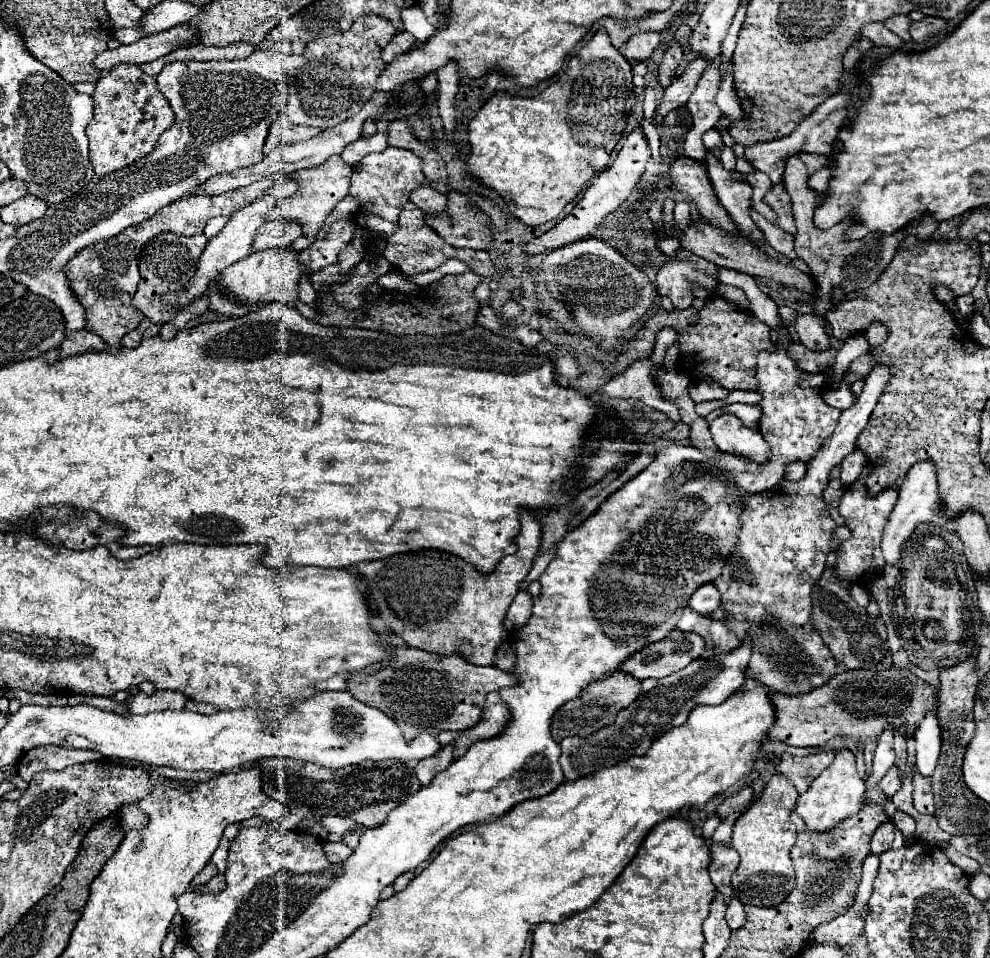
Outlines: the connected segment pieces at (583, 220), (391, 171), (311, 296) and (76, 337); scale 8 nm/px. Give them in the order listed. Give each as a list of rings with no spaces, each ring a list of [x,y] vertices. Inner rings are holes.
[[[639,126],[625,138],[625,142],[623,142],[619,154],[615,156],[613,164],[607,170],[603,170],[601,174],[597,174],[597,178],[593,178],[593,182],[585,190],[579,204],[573,208],[573,212],[565,220],[561,220],[557,226],[553,226],[549,232],[531,240],[525,246],[525,250],[529,254],[541,254],[541,252],[547,252],[547,250],[553,250],[553,248],[559,248],[559,246],[565,246],[565,244],[571,244],[575,240],[581,240],[581,238],[589,236],[593,230],[597,230],[607,220],[607,216],[611,216],[615,210],[619,210],[621,204],[629,198],[631,190],[639,184],[649,160],[651,160],[649,140],[643,134],[643,128]]]
[[[389,146],[387,150],[383,150],[379,154],[367,154],[361,162],[357,162],[351,172],[349,196],[359,202],[359,214],[355,218],[355,232],[353,232],[349,246],[357,248],[361,252],[369,252],[373,248],[375,232],[381,234],[383,238],[389,238],[397,228],[397,224],[391,224],[391,222],[397,222],[401,208],[409,200],[409,192],[419,188],[423,178],[425,176],[421,172],[421,158],[405,148]],[[377,216],[381,216],[383,220]],[[385,220],[389,220],[389,222],[385,222]],[[369,226],[375,232],[369,232]]]
[[[301,274],[301,282],[299,282],[299,300],[309,304],[309,306],[315,306],[317,304],[317,294],[311,286],[311,280],[309,280],[309,274]]]
[[[83,328],[83,330],[71,332],[69,338],[63,340],[59,350],[61,350],[59,356],[73,356],[73,354],[81,354],[87,350],[107,350],[107,344],[101,340],[101,336]]]

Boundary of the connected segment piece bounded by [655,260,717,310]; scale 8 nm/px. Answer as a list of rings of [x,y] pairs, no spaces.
[[[667,260],[655,278],[657,290],[661,296],[671,298],[677,310],[691,308],[693,294],[689,292],[691,284],[701,284],[709,292],[715,290],[717,280],[709,278],[705,272],[695,270],[695,264],[691,260]]]

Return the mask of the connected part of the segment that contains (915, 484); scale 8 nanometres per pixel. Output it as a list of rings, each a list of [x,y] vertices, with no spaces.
[[[933,460],[917,462],[915,466],[909,468],[909,472],[903,478],[903,484],[899,488],[899,500],[889,516],[889,522],[885,524],[885,532],[881,540],[881,550],[883,550],[883,558],[887,564],[897,564],[901,560],[907,538],[923,522],[933,522],[937,526],[943,526],[947,522],[941,510],[939,496],[937,496],[937,472],[933,468]]]

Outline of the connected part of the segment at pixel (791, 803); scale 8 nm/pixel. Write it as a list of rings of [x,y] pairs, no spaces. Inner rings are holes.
[[[775,774],[763,788],[759,800],[737,818],[731,846],[739,852],[741,862],[733,874],[733,892],[743,904],[777,906],[787,898],[795,878],[791,848],[797,840],[797,828],[791,822],[791,810],[795,808],[797,796],[793,784],[785,776]]]

